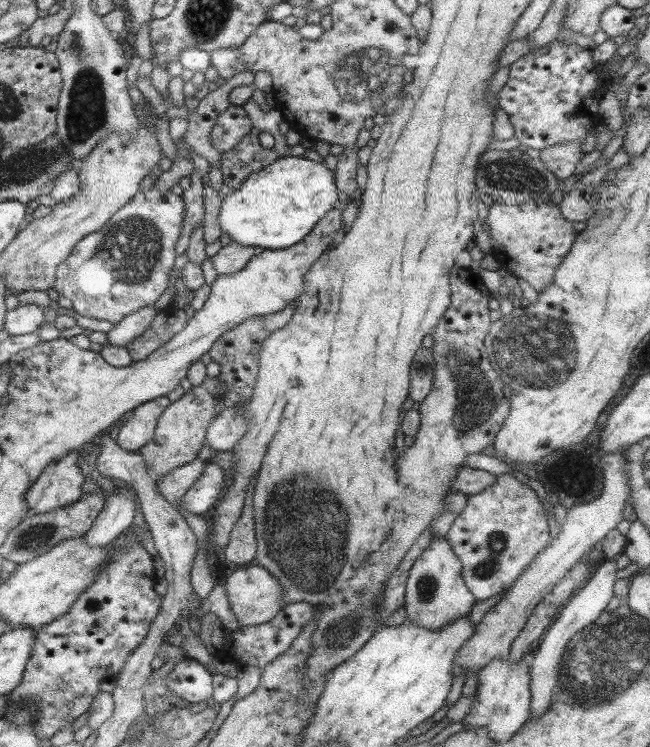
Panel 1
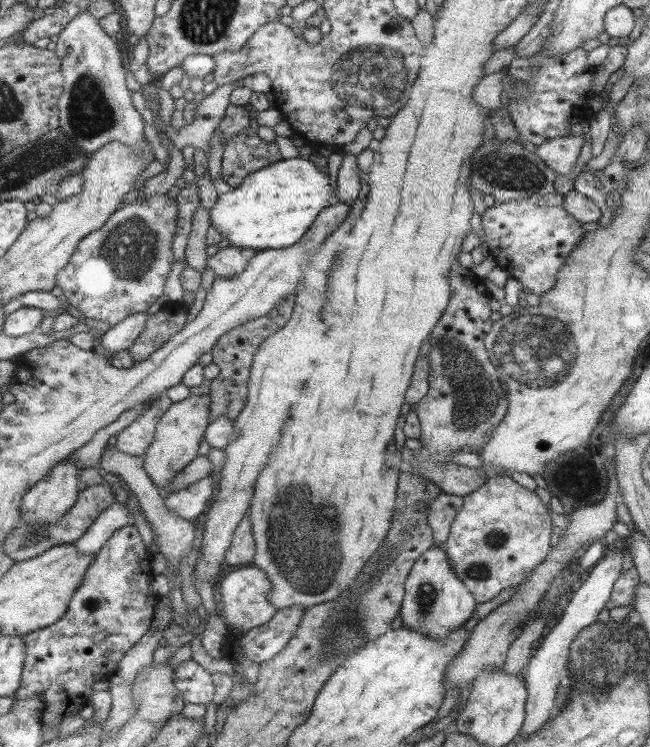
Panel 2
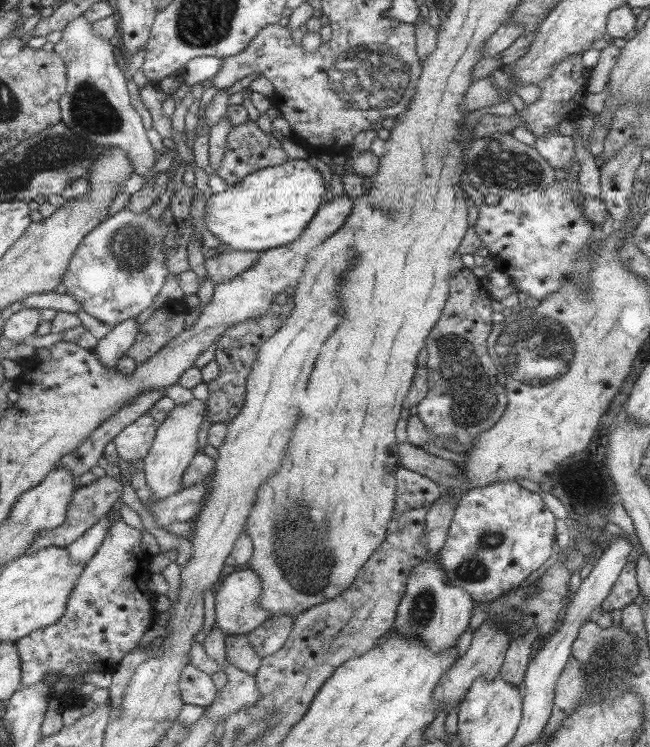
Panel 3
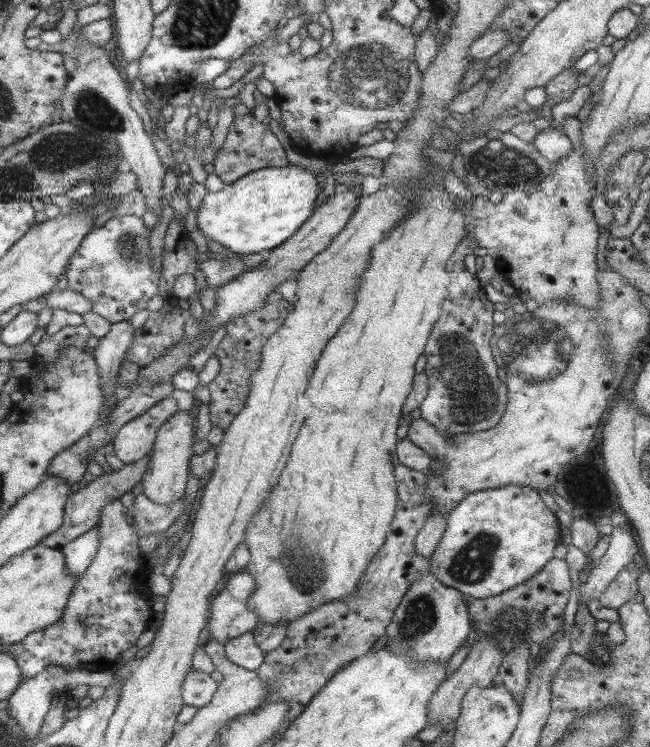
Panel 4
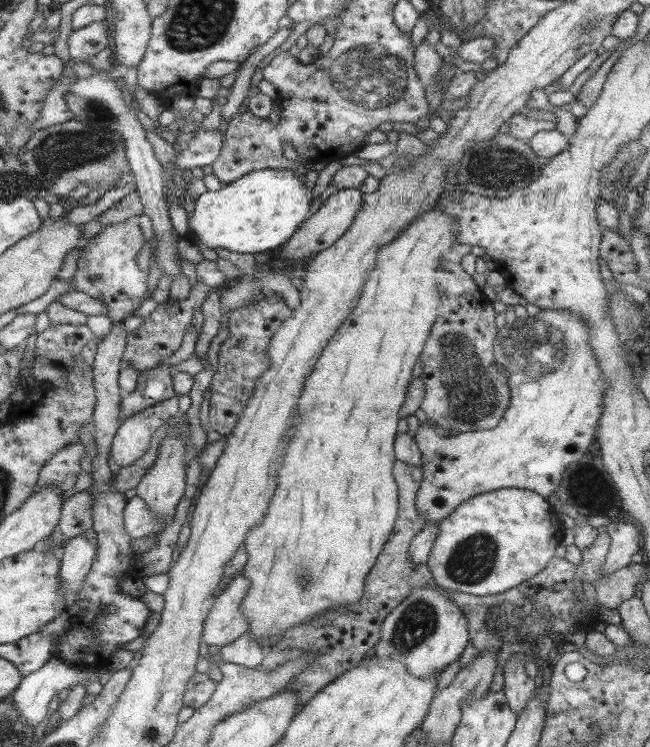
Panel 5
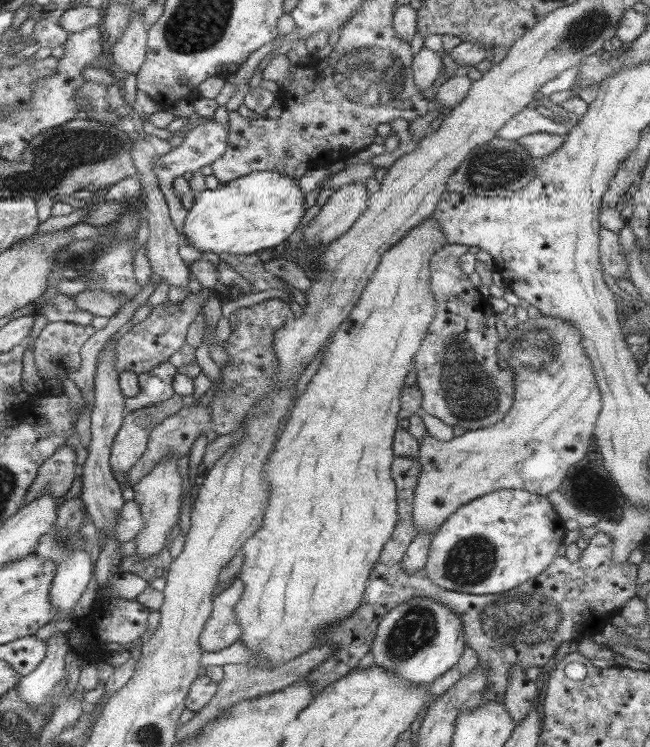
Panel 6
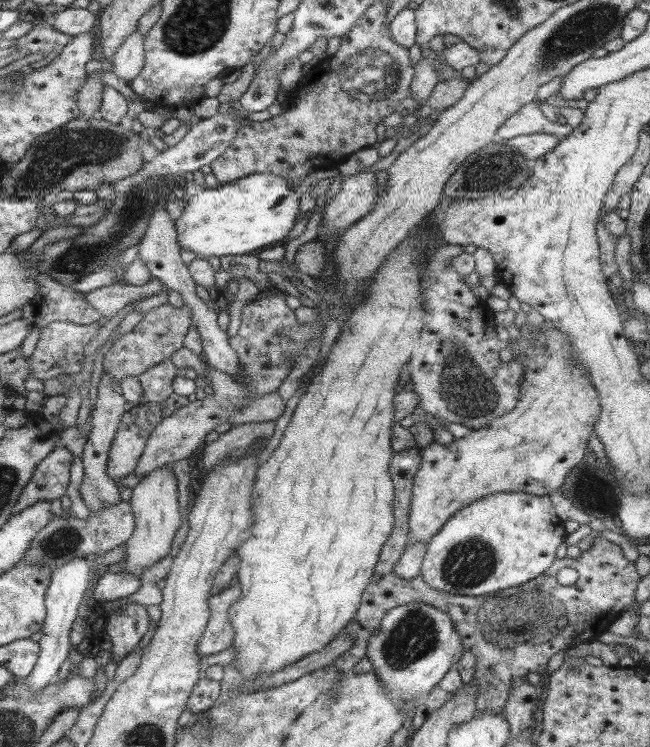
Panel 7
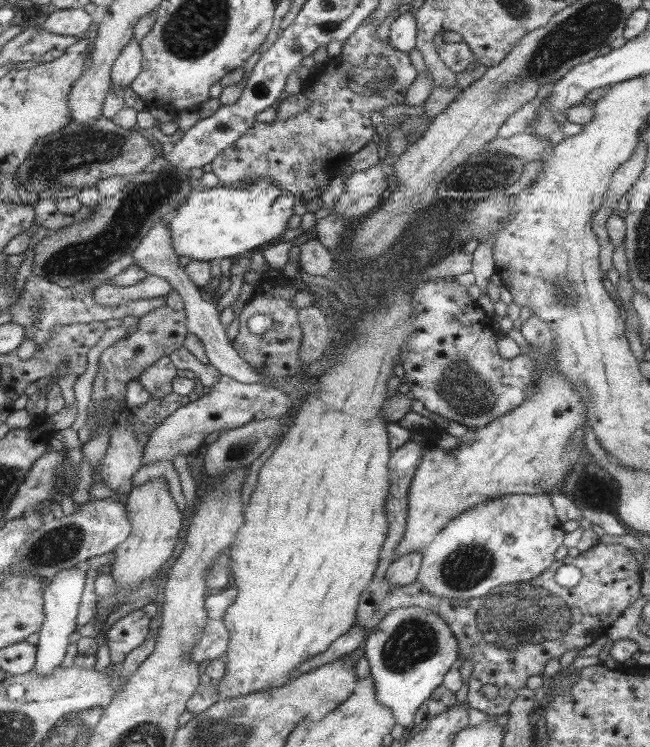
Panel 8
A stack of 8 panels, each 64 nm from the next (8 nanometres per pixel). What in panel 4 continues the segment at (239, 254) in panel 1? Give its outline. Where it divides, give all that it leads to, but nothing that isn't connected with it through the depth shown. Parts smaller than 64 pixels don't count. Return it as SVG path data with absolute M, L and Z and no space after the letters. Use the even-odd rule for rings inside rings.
M261 251L259 254L235 256L225 262L220 262L219 257L214 257L201 262L199 268L204 274L206 284L216 287L229 282L243 271L261 266L261 262L267 260L268 256L269 251Z

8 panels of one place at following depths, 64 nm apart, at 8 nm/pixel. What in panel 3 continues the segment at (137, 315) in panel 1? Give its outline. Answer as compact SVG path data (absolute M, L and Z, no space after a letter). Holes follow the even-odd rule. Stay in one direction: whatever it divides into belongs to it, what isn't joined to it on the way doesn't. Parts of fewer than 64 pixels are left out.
M135 318L119 322L106 334L97 340L92 350L106 367L115 369L115 361L126 354L127 349L134 344L134 338L138 334L139 323Z

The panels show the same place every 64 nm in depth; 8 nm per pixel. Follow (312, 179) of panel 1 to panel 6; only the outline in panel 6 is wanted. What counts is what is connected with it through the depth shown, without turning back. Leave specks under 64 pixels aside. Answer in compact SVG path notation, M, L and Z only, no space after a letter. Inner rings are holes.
M255 171L245 177L219 184L216 189L205 189L194 199L191 208L186 212L183 221L183 232L186 244L199 252L211 252L221 257L221 254L249 255L259 250L269 250L281 244L303 218L303 194L295 184L296 179L280 172Z

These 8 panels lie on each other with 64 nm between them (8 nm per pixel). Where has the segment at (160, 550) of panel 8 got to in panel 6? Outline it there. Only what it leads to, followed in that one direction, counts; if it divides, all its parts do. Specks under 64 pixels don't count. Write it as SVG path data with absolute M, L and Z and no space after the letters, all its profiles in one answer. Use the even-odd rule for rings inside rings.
M167 455L150 473L133 487L133 502L140 507L143 529L135 536L134 555L138 559L146 559L155 554L167 541L169 530L179 521L179 498L181 498L181 476L173 455Z

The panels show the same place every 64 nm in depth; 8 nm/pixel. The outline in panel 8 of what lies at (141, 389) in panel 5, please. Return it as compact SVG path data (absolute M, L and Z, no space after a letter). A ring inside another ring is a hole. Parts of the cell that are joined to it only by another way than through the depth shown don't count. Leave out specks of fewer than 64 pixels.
M162 356L147 366L136 380L149 393L150 398L163 398L172 392L175 374L177 370L170 358Z

